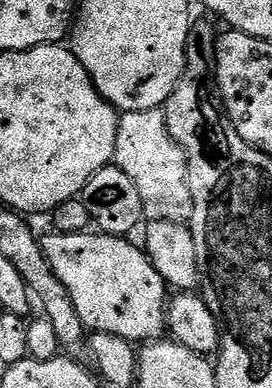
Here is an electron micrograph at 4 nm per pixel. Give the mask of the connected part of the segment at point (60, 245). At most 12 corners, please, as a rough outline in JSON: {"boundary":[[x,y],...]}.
{"boundary":[[43,234],[91,332],[167,334],[168,285],[139,244]]}

